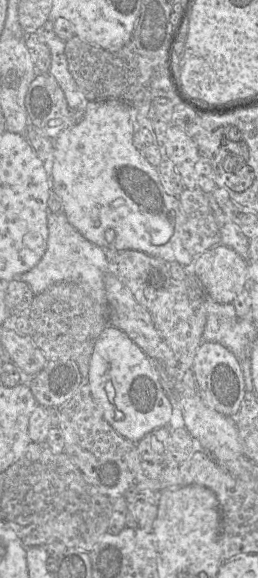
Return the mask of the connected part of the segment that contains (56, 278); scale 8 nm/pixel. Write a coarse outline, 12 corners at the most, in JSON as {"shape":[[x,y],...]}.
{"shape":[[48,213],[41,260],[19,278],[34,295],[70,281],[106,304],[114,270],[64,213]]}

